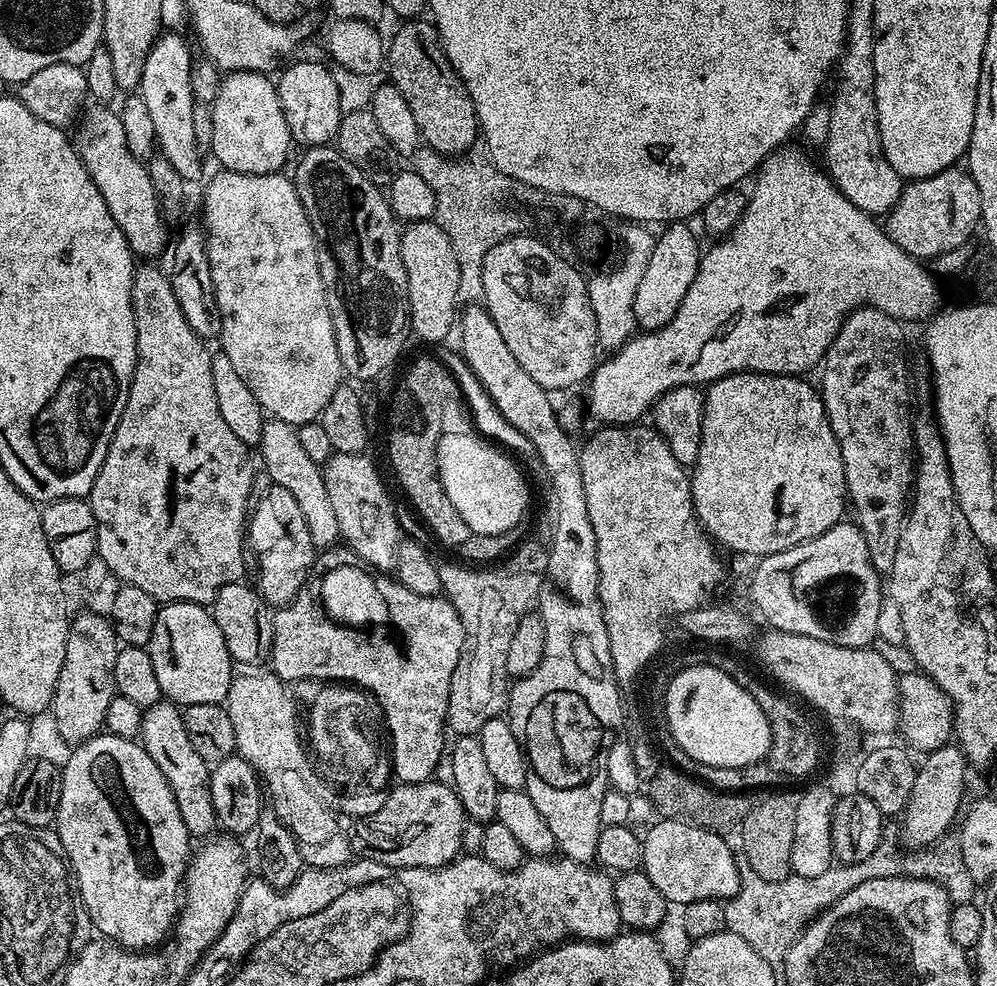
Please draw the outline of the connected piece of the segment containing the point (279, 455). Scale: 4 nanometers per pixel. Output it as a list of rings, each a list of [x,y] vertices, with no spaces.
[[[271,418],[265,419],[258,451],[260,451],[260,460],[264,463],[261,464],[263,471],[268,473],[273,484],[282,486],[282,490],[287,490],[294,497],[298,510],[302,510],[302,518],[306,518],[306,530],[310,530],[312,547],[317,550],[331,549],[335,545],[332,543],[341,539],[338,517],[334,515],[330,498],[326,494],[321,465],[305,453],[305,448],[298,438],[297,425]]]

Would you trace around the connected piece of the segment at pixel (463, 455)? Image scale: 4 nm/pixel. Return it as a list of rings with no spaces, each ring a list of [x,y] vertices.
[[[483,435],[477,440],[472,440],[472,436],[451,436],[444,443],[437,443],[436,465],[446,495],[475,535],[502,534],[525,519],[528,484],[519,466],[506,453],[487,444]]]

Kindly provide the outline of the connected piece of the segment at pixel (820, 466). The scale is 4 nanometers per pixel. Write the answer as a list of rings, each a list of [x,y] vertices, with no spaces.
[[[735,372],[723,376],[713,384],[707,385],[704,392],[704,417],[702,418],[702,442],[698,448],[698,458],[690,472],[692,481],[692,505],[700,527],[717,545],[722,544],[732,552],[741,552],[744,556],[759,558],[778,554],[790,546],[798,546],[802,542],[821,536],[835,524],[841,523],[846,508],[846,489],[844,483],[843,458],[840,453],[834,430],[828,421],[827,410],[824,409],[821,393],[807,384],[807,379],[795,376],[771,376],[768,372]]]

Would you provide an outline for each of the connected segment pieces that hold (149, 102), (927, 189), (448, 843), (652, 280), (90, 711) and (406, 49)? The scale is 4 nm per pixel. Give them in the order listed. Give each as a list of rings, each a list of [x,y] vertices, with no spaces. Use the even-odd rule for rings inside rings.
[[[161,34],[154,42],[142,70],[138,95],[146,102],[146,110],[154,121],[156,148],[185,182],[192,182],[200,176],[204,164],[200,161],[202,150],[194,138],[194,101],[190,90],[190,66],[194,53],[180,36]]]
[[[953,166],[930,178],[909,181],[901,189],[898,202],[887,213],[884,229],[900,249],[916,259],[931,260],[967,243],[975,228],[977,231],[980,214],[981,194],[977,183],[965,169]]]
[[[435,778],[424,780],[420,784],[395,785],[396,789],[381,799],[379,808],[374,814],[357,819],[356,836],[351,837],[352,851],[357,857],[373,860],[391,868],[441,868],[461,855],[462,809],[456,789],[440,784]]]
[[[672,222],[661,236],[655,237],[650,262],[634,294],[634,318],[641,329],[655,330],[670,323],[674,314],[678,314],[678,306],[682,306],[682,298],[686,298],[686,290],[690,290],[690,282],[698,274],[702,247],[688,226],[684,222]]]
[[[84,610],[76,617],[70,624],[66,638],[66,658],[62,658],[62,670],[58,674],[50,705],[50,717],[56,723],[56,732],[68,746],[85,744],[91,736],[101,735],[106,709],[117,696],[114,662],[121,650],[116,631],[112,629],[112,621],[107,615]]]
[[[408,18],[401,24],[404,25],[393,34],[392,41],[389,39],[386,44],[386,72],[390,82],[398,90],[402,90],[402,98],[406,98],[410,111],[414,113],[414,122],[418,122],[421,141],[435,152],[442,152],[449,158],[459,157],[467,153],[464,151],[478,140],[474,102],[460,75],[456,73],[454,66],[450,66],[444,48],[440,44],[438,30],[431,19]]]

